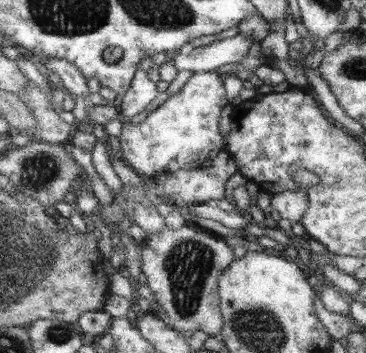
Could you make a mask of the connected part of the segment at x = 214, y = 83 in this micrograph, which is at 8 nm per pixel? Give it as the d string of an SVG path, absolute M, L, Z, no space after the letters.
M219 71L194 73L183 88L169 96L162 105L148 114L142 123L133 125L123 120L122 132L118 136L122 159L142 176L154 177L178 170L189 171L201 168L201 164L207 160L207 156L213 150L225 150L226 137L220 131L220 118L223 109L230 103L223 84L224 77L225 75L219 74Z

